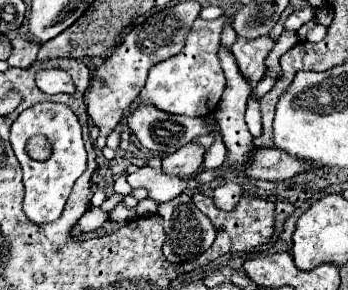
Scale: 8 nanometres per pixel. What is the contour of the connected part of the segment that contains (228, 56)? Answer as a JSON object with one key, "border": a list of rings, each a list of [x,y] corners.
{"border":[[[220,45],[218,47],[218,59],[220,59],[220,67],[224,71],[224,77],[226,77],[226,89],[224,89],[224,95],[214,111],[214,117],[218,121],[218,127],[220,127],[220,133],[222,133],[222,139],[224,139],[224,145],[228,149],[228,165],[232,169],[236,169],[236,163],[240,163],[240,155],[244,155],[244,151],[248,151],[248,147],[254,147],[252,143],[252,135],[246,127],[246,121],[244,121],[244,111],[246,111],[246,101],[252,93],[252,83],[248,79],[244,79],[244,75],[240,73],[238,69],[238,63],[234,59],[234,55],[224,47]]]}

